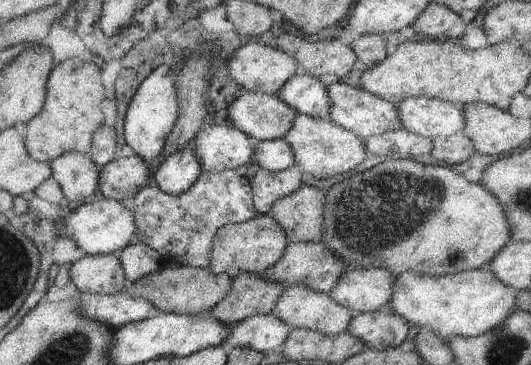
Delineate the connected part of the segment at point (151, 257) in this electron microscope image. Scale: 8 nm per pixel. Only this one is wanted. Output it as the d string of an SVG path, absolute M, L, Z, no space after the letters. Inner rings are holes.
M134 240L122 250L117 251L123 269L131 282L150 276L163 269L161 254L141 241Z

